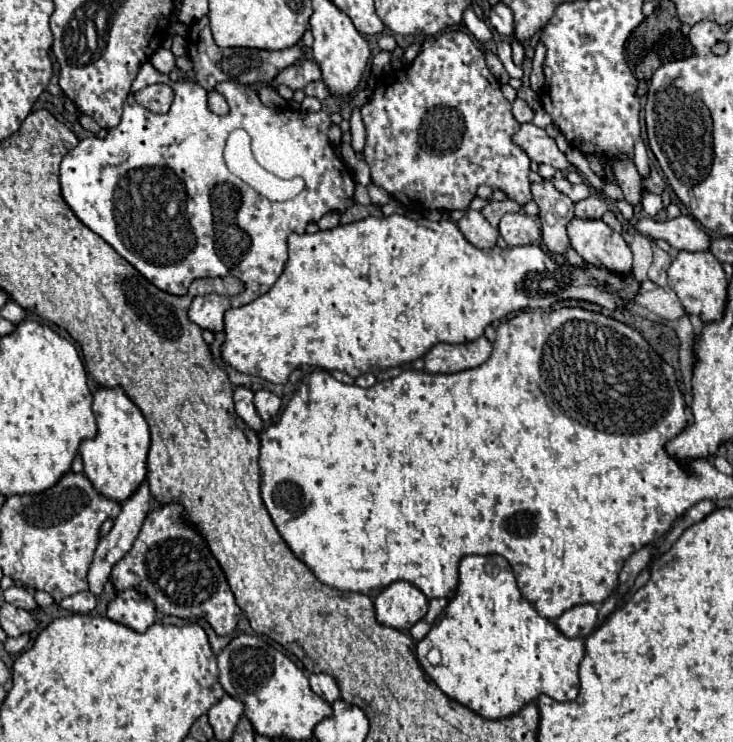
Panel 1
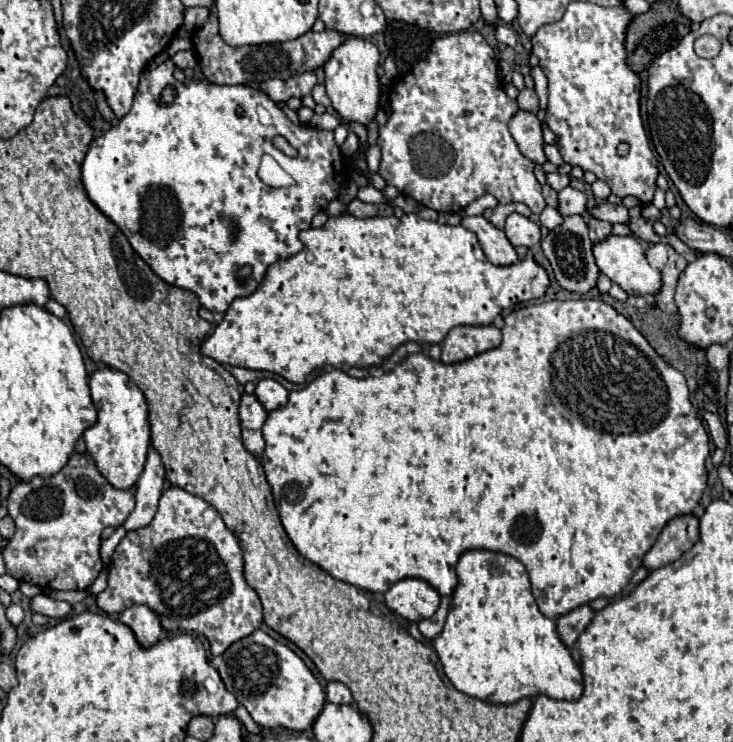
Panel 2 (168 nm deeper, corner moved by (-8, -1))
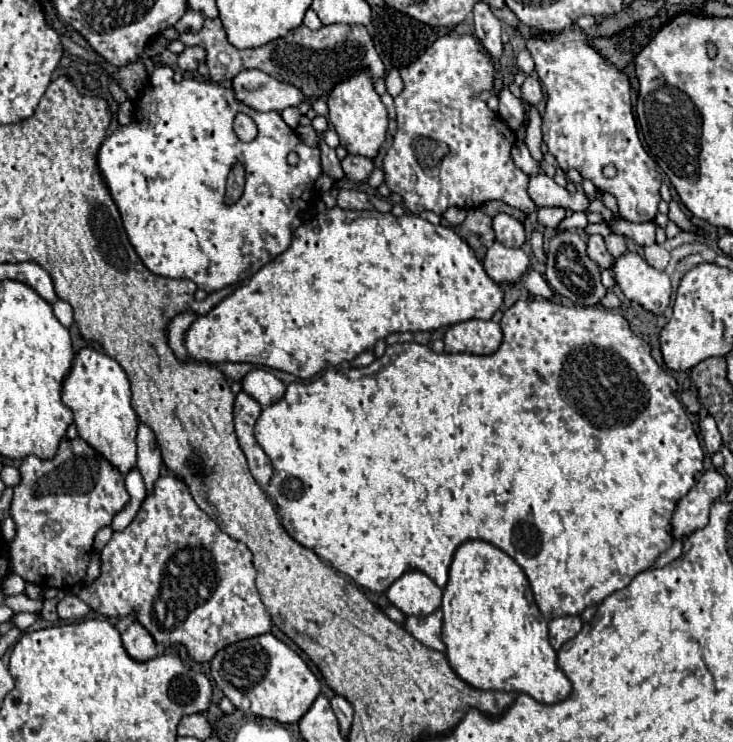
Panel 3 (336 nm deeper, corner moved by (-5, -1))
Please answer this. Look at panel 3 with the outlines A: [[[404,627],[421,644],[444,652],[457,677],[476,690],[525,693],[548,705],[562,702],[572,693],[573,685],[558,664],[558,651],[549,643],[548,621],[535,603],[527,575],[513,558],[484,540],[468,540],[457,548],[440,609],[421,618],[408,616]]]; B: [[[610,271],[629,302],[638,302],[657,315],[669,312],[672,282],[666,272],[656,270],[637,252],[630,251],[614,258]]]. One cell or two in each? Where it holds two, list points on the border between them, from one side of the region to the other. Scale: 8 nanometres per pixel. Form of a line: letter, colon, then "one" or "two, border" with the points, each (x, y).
A: two, border (441, 608), (442, 622), (440, 635), (445, 647), (444, 653)
B: one

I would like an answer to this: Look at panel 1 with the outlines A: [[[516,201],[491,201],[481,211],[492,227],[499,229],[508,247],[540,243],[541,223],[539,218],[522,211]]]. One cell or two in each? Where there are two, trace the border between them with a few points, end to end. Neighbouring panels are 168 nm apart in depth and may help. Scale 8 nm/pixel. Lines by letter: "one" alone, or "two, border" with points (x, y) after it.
A: two, border (521, 211), (507, 213), (499, 221), (498, 227)

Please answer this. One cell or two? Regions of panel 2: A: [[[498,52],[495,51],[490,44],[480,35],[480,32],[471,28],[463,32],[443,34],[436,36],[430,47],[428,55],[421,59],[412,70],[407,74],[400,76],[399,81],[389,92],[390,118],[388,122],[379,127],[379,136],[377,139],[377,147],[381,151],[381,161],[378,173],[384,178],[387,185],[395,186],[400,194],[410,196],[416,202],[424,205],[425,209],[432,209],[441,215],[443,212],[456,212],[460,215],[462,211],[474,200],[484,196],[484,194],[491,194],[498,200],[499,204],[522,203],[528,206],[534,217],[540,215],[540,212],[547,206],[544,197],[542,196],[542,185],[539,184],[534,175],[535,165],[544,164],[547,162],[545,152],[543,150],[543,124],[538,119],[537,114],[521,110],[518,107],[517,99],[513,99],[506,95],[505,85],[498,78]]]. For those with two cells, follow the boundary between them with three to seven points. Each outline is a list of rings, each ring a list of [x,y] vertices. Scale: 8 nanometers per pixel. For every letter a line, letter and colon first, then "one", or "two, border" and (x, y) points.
A: two, border (519, 109), (507, 121), (507, 128), (517, 148), (535, 164)

